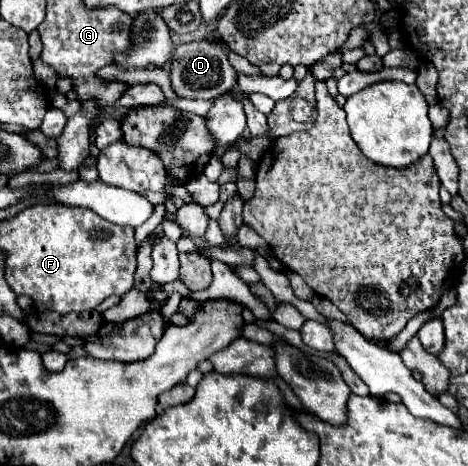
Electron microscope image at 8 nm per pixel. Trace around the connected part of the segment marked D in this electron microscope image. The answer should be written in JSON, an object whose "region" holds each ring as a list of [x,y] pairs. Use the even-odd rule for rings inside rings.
{"region":[[[207,41],[199,43],[181,43],[173,51],[169,79],[171,87],[179,97],[187,99],[215,99],[217,95],[223,95],[225,91],[231,91],[237,85],[237,73],[227,61],[227,47],[223,45],[211,45]]]}

